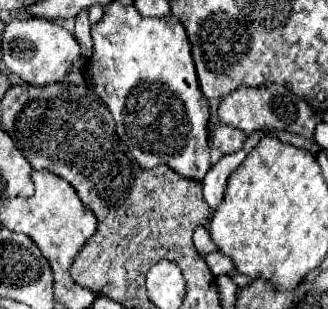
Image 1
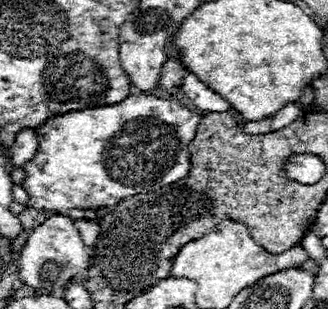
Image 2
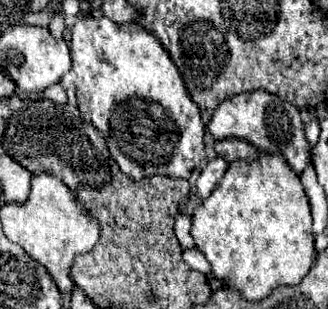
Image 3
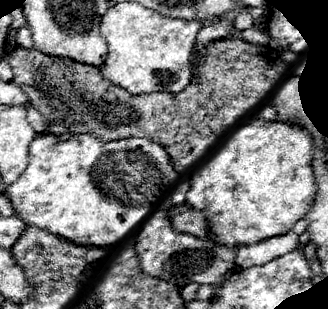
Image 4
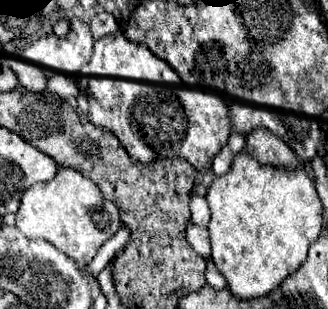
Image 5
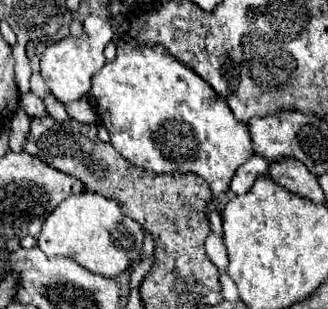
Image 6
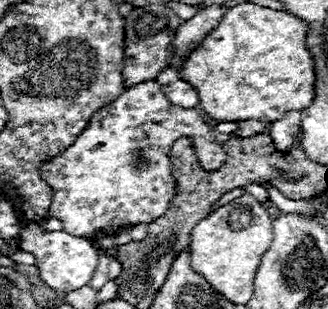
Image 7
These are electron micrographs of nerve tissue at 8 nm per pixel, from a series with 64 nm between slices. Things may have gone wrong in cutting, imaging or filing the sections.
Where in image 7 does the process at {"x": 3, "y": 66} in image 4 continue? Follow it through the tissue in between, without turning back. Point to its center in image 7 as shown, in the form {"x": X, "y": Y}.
{"x": 107, "y": 292}

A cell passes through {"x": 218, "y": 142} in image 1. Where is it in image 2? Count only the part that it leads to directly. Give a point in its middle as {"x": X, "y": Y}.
{"x": 173, "y": 73}

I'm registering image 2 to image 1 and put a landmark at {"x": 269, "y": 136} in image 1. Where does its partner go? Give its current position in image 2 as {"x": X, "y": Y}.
{"x": 170, "y": 42}

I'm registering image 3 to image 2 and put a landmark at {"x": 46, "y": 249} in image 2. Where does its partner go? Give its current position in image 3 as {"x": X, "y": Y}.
{"x": 33, "y": 48}

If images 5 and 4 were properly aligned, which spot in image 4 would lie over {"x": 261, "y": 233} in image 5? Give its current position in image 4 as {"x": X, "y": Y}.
{"x": 259, "y": 168}

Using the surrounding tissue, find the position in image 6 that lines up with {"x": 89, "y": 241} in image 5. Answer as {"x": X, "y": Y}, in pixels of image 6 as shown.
{"x": 109, "y": 258}

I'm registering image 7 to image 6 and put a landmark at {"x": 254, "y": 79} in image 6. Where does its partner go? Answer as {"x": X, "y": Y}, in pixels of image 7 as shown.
{"x": 82, "y": 81}

